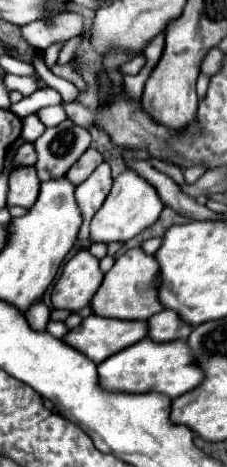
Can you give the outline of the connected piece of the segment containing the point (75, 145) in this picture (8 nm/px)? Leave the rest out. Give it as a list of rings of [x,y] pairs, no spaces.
[[[65,120],[55,128],[47,128],[33,144],[37,152],[37,176],[41,182],[47,182],[67,174],[67,170],[89,148],[91,136],[83,126]]]

